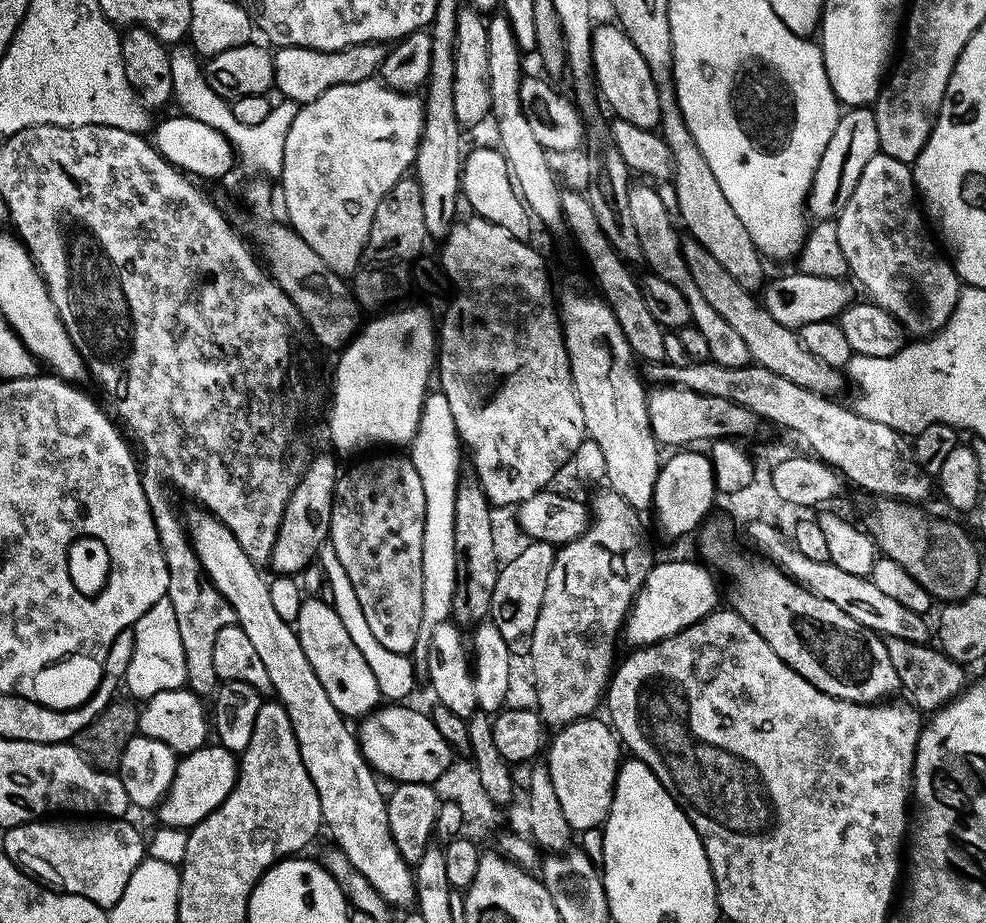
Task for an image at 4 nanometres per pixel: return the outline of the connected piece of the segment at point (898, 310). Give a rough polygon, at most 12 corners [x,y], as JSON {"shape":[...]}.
{"shape":[[882,151],[835,217],[851,279],[927,338],[962,287]]}

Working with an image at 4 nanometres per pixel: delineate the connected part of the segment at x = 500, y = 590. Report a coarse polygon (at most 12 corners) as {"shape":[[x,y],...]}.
{"shape":[[556,548],[503,561],[488,612],[511,655],[531,653]]}

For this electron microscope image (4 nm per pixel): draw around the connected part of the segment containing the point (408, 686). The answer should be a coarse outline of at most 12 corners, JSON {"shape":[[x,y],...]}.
{"shape":[[330,542],[318,564],[342,619],[381,695],[405,701],[414,686],[408,656],[372,635],[350,578]]}

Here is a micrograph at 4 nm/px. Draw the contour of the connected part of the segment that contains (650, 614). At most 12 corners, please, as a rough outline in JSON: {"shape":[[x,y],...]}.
{"shape":[[653,563],[622,636],[656,644],[717,611],[703,563]]}

